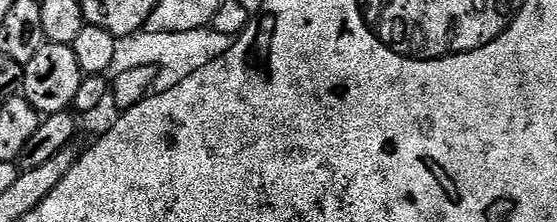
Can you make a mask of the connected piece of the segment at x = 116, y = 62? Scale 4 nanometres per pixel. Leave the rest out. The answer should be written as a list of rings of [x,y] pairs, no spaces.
[[[207,27],[198,28],[186,32],[131,33],[126,38],[126,45],[117,45],[114,49],[113,62],[109,72],[116,76],[125,71],[132,71],[137,67],[157,66],[156,77],[152,84],[152,93],[161,94],[168,91],[193,74],[196,69],[211,60],[213,57],[226,52],[230,44],[230,37],[224,33],[211,33],[212,29]]]

